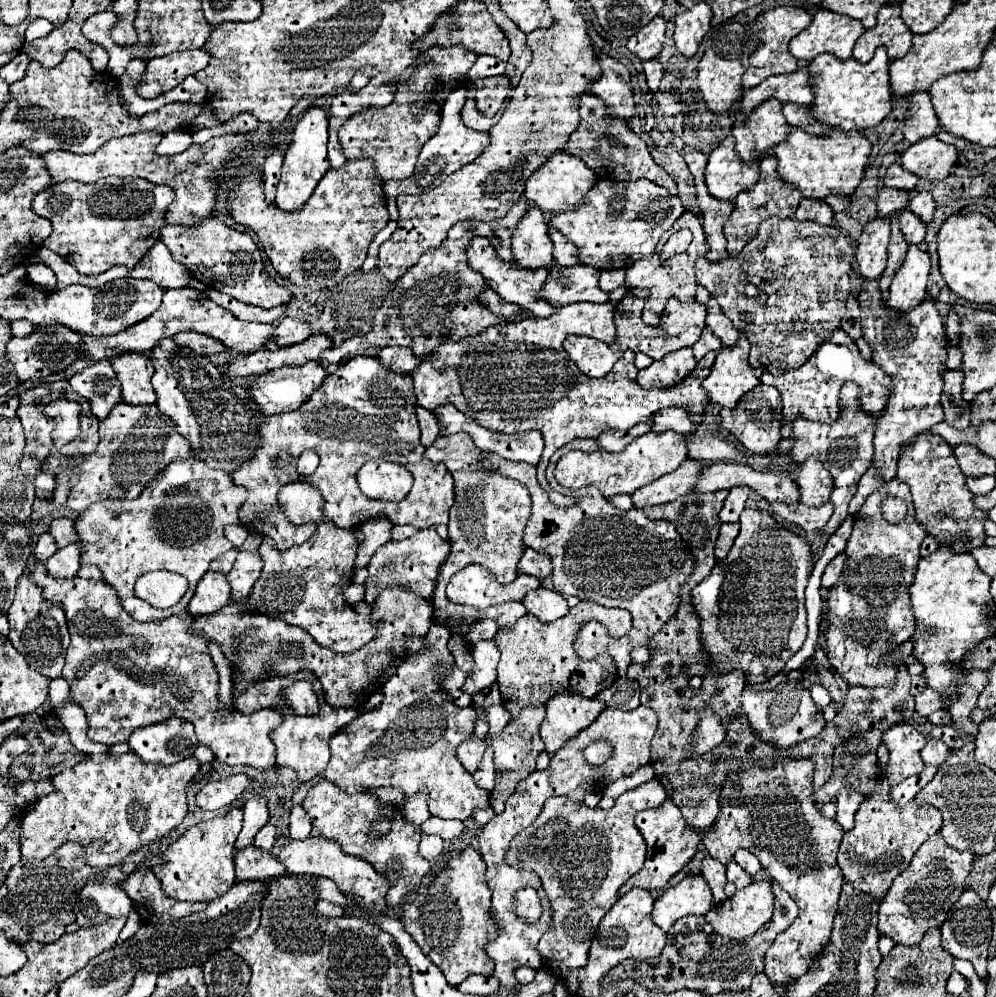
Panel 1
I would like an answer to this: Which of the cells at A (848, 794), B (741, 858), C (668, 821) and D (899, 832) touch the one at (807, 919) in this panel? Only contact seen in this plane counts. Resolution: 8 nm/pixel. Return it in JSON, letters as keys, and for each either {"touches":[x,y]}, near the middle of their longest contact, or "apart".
{"A":{"touches":[839,824]},"B":{"touches":[750,853]},"C":{"touches":[700,839]},"D":{"touches":[836,857]}}

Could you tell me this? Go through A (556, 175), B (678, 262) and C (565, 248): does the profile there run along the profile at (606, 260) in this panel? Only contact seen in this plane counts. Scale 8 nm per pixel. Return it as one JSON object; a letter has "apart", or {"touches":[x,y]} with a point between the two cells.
{"A":{"touches":[580,204]},"B":{"touches":[632,264]},"C":{"touches":[568,241]}}

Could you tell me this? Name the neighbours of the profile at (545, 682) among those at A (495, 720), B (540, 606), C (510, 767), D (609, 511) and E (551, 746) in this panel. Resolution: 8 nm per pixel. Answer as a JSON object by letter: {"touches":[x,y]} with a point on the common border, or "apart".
{"A":{"touches":[506,709]},"B":{"touches":[547,622]},"C":{"touches":[527,705]},"D":{"touches":[613,607]},"E":{"touches":[570,690]}}

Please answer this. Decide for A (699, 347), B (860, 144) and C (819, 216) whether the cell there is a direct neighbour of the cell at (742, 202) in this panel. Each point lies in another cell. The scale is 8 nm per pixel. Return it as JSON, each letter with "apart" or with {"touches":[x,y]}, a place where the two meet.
{"A":"apart","B":{"touches":[783,179]},"C":{"touches":[797,207]}}

